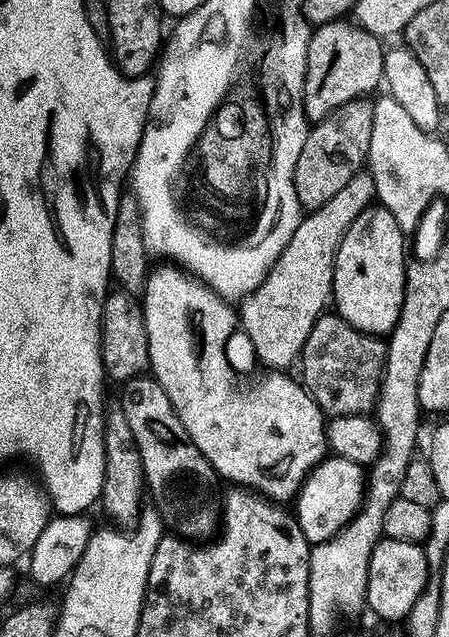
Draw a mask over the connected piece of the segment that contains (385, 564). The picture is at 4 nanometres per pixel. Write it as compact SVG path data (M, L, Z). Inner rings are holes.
M381 538L370 554L367 611L384 620L403 621L414 602L418 602L418 594L422 594L427 581L426 554L419 543Z

